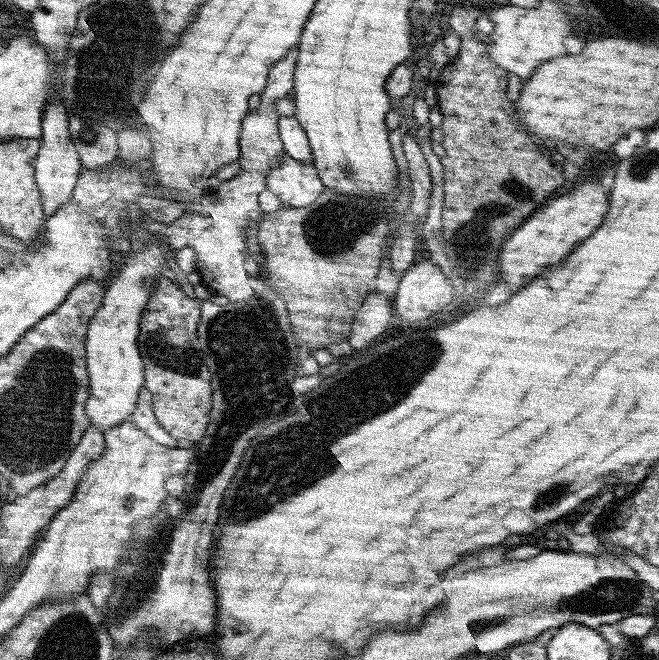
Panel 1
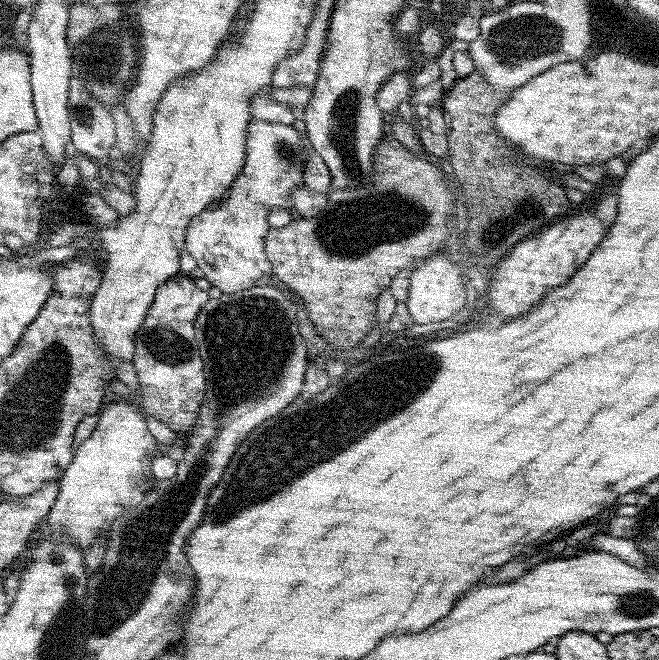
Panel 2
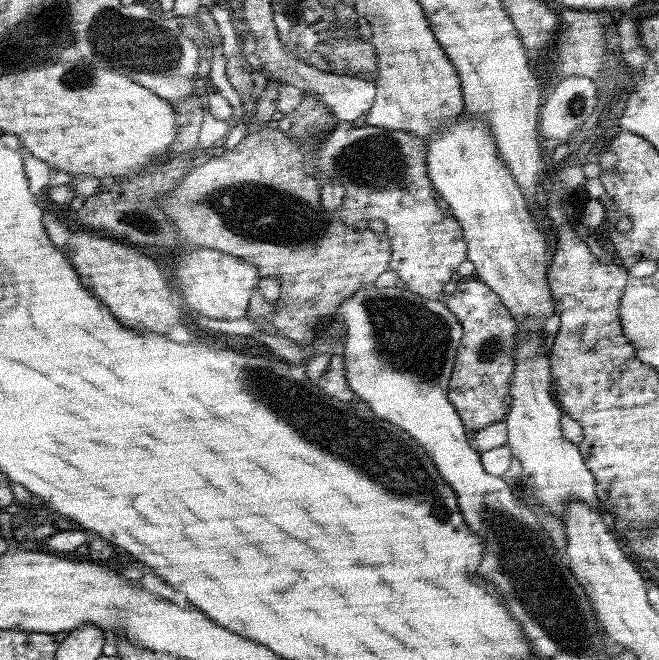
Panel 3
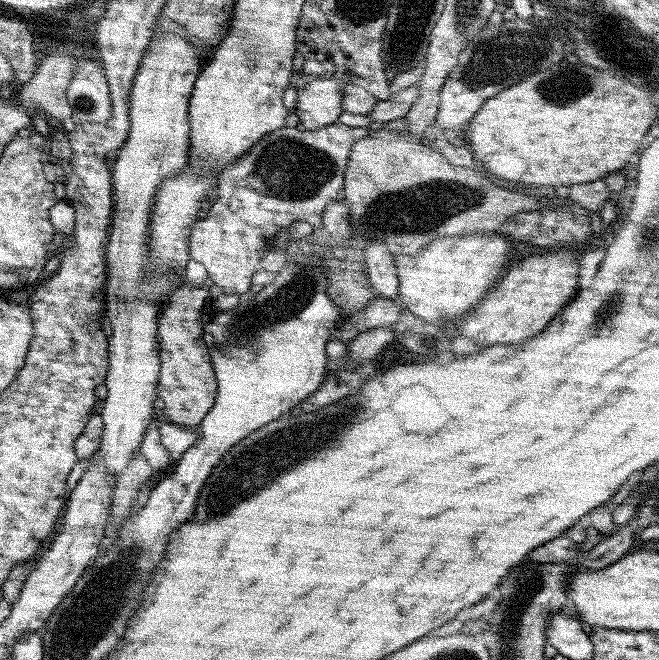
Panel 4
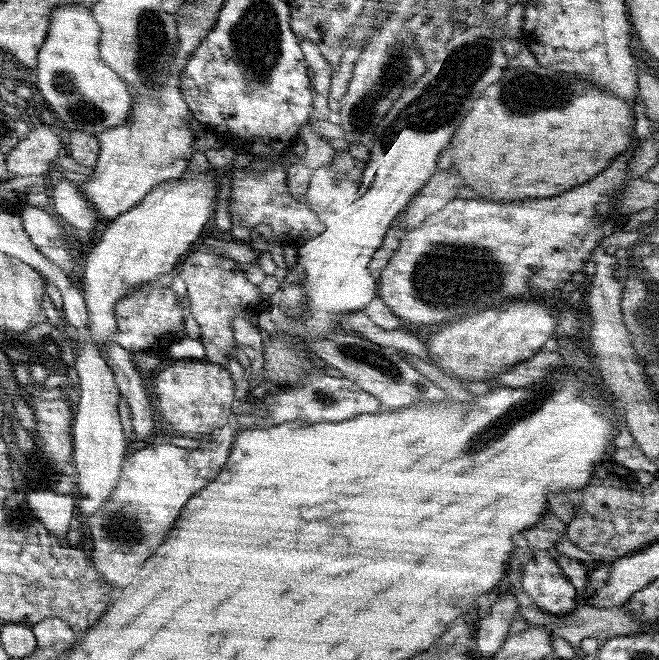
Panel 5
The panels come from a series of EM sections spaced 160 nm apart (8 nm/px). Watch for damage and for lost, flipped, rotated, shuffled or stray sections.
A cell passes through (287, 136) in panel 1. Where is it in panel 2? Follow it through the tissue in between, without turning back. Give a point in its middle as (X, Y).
(317, 177)

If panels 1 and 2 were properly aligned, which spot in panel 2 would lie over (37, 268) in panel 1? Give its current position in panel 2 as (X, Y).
(31, 259)

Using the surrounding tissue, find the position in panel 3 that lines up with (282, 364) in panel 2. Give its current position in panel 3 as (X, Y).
(376, 364)

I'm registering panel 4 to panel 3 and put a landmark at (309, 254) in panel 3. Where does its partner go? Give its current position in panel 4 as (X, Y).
(349, 254)

